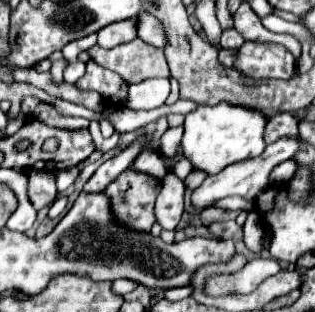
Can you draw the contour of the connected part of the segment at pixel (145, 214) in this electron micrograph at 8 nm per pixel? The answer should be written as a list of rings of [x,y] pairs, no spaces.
[[[123,171],[107,189],[115,217],[135,231],[149,231],[155,223],[153,205],[161,191],[161,181],[147,175],[135,175],[135,171]]]

